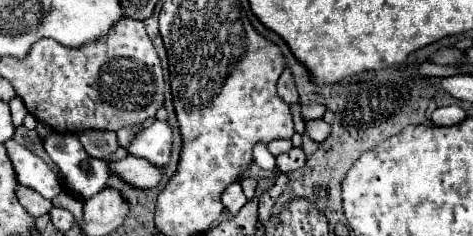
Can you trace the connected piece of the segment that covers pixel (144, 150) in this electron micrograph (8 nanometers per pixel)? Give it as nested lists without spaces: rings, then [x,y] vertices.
[[[167,121],[151,123],[137,139],[127,147],[127,151],[135,157],[143,157],[155,165],[167,165],[171,159],[173,131]]]

